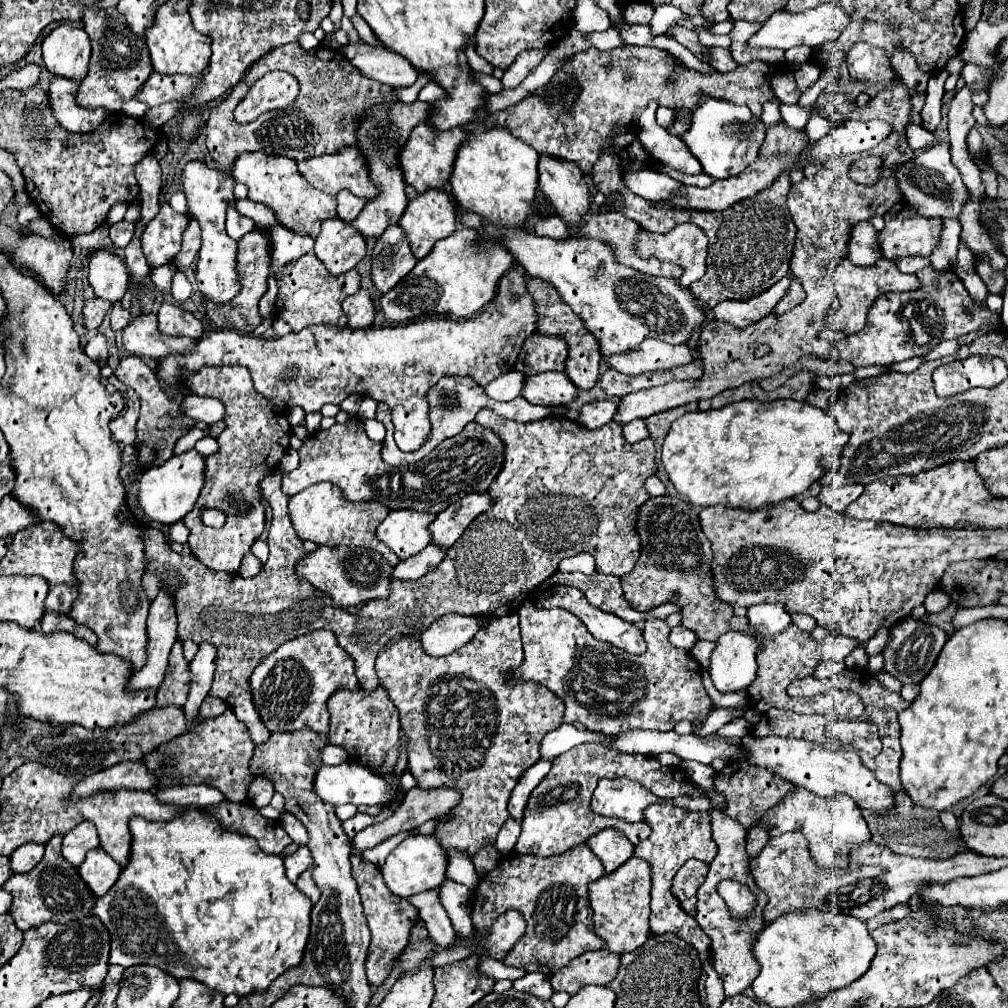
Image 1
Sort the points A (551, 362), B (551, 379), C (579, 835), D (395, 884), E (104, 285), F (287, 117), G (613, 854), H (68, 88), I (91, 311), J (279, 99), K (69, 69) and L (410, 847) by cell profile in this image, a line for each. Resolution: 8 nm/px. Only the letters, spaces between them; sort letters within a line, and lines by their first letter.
A
B
C
D L
E
F
G
H
I
J
K

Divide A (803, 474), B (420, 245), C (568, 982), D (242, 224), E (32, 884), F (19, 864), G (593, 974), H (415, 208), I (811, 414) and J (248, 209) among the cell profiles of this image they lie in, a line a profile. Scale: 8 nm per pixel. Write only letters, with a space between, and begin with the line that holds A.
A I
B H
C G
D
E
F
J

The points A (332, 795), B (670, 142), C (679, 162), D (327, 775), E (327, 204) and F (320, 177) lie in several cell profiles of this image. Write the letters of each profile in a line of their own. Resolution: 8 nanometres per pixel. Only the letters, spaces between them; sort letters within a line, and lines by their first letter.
A D
B C
E
F

